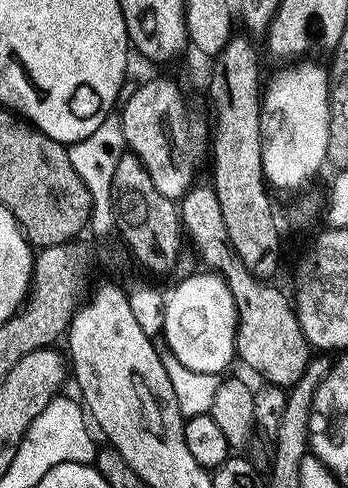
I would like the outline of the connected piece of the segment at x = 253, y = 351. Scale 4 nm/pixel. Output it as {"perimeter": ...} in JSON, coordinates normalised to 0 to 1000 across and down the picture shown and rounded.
{"perimeter":[[[557,381],[529,408],[517,410],[514,430],[520,434],[520,455],[529,471],[555,488],[555,498],[566,504],[566,514],[578,520],[578,531],[592,539],[603,557],[621,559],[658,582],[664,600],[681,619],[681,725],[690,742],[704,742],[727,760],[741,760],[773,785],[787,785],[796,793],[836,797],[882,764],[888,744],[905,734],[902,713],[891,711],[888,695],[871,682],[862,652],[848,635],[845,623],[807,596],[773,588],[770,578],[753,576],[736,564],[724,564],[716,553],[693,541],[664,500],[658,500],[658,480],[652,461],[641,453],[641,428],[629,420],[629,404],[609,381]]]}

